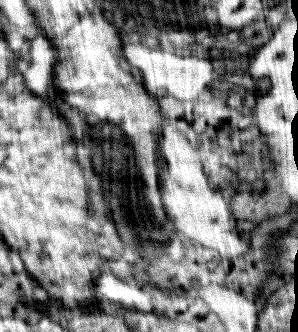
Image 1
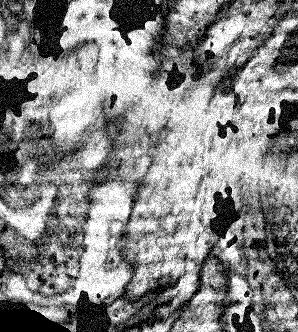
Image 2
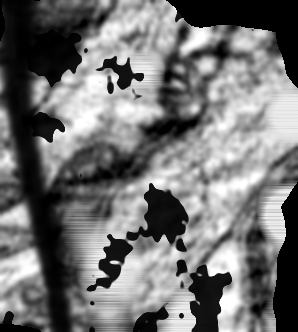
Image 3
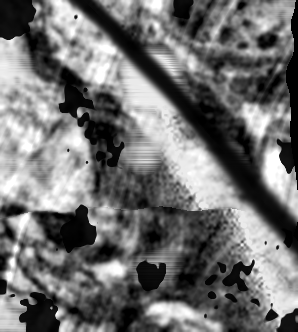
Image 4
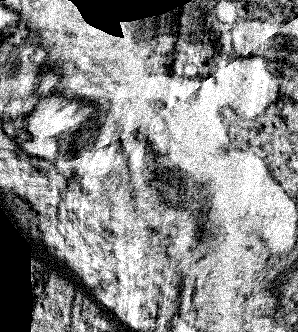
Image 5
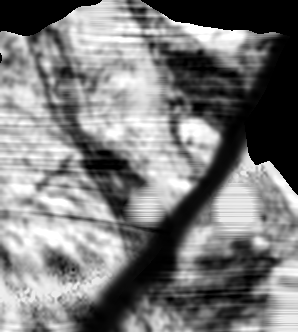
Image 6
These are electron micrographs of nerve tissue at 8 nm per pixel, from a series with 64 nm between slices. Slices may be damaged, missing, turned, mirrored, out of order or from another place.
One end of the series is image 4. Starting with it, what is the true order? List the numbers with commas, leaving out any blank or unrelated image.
4, 6, 3, 1, 5, 2

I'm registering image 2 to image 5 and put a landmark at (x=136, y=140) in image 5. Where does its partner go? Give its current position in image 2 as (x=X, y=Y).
(x=206, y=85)

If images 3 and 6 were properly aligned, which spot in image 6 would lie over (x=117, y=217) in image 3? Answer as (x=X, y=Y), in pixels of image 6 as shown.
(x=122, y=240)

